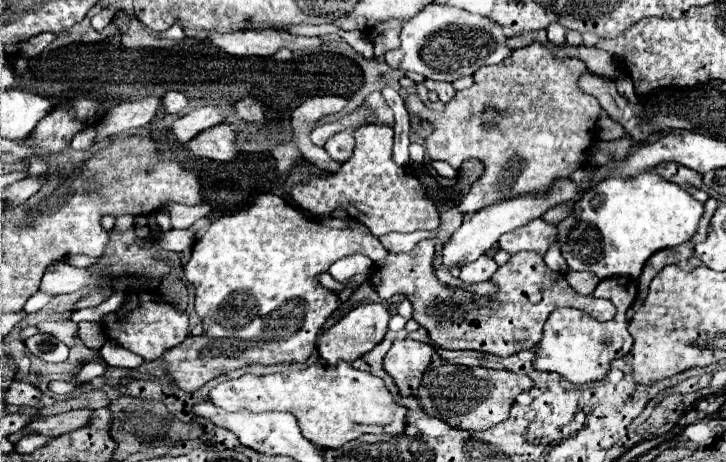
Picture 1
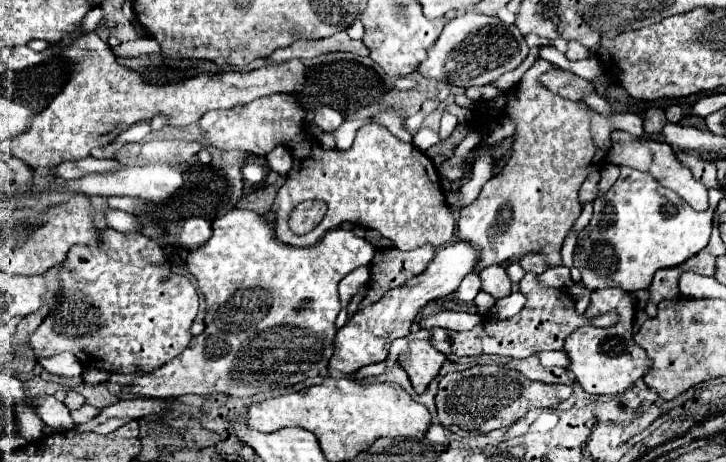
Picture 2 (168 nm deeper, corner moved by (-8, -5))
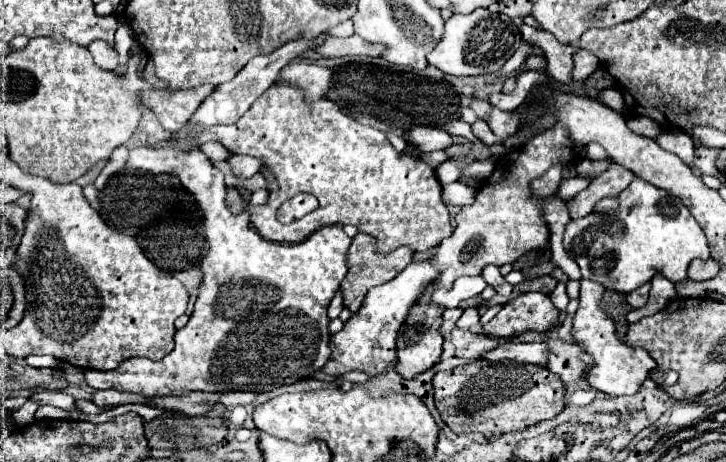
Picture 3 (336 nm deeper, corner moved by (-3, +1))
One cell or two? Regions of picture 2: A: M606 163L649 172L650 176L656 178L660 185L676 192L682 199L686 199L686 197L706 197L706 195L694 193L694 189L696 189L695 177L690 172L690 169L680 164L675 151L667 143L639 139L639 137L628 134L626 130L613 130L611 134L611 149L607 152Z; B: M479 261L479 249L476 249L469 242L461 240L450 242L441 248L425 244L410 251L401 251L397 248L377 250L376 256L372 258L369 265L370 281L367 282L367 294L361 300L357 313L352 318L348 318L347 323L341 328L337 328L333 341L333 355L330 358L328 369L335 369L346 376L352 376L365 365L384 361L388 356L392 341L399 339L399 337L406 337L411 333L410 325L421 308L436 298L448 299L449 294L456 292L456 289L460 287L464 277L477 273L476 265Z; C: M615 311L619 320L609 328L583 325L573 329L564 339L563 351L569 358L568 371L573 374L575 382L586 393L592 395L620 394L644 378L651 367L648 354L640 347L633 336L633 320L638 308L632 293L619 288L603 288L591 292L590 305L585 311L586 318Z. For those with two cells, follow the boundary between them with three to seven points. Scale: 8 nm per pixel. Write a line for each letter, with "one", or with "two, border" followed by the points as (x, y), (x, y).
A: one
B: two, border (439, 248), (421, 273), (413, 276), (400, 286), (396, 286), (381, 298), (359, 309)
C: one

